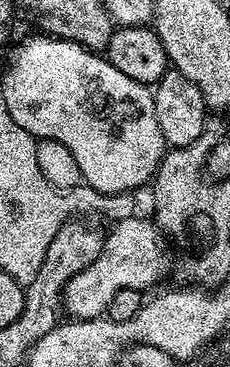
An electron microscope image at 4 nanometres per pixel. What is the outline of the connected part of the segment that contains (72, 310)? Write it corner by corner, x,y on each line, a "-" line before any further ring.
127,217
124,221
119,221
112,227
111,233
106,234
103,250
101,255
97,255
97,259
93,259
93,263
89,263
89,267
85,267
85,271
77,271
77,275
73,275
73,279
69,279
69,283
63,288
63,304
68,318
77,321
92,321
95,317
104,316
109,307
109,303
113,300
113,295
117,295
117,291
125,291
126,289
142,289
150,290
150,285
155,285
167,273
167,249
165,246
165,238
160,233
154,220
143,217

